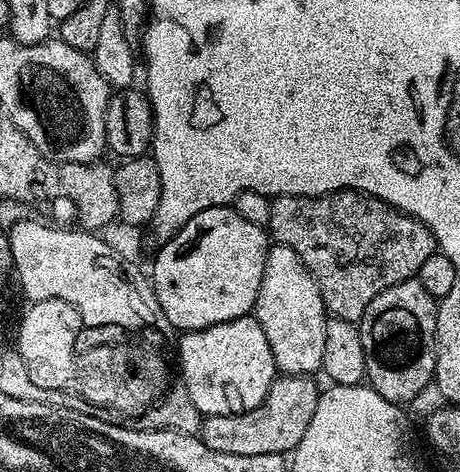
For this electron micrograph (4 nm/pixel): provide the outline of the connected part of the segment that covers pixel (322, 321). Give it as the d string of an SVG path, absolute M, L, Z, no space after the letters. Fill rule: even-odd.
M272 243L268 247L265 274L261 278L253 315L261 330L265 330L269 350L273 350L273 362L282 375L311 376L322 369L328 317L317 282L309 274L305 262L301 262L289 246Z

